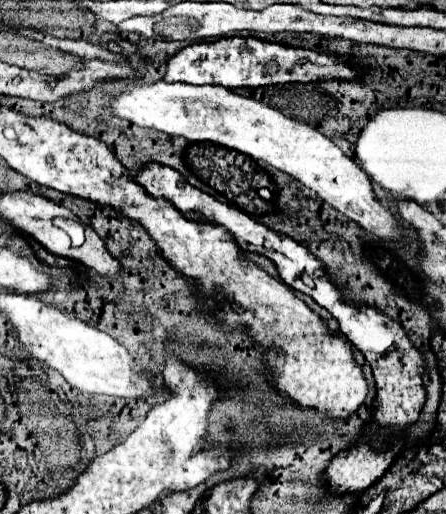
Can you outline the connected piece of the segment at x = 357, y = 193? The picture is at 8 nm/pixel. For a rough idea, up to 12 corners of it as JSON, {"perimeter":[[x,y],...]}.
{"perimeter":[[129,82],[109,110],[271,164],[405,240],[327,136],[223,86]]}

